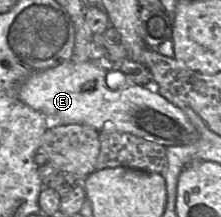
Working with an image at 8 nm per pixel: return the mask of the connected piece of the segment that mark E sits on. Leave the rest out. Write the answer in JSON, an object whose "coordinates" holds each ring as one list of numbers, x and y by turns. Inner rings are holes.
{"coordinates":[[70,59,30,75,22,83,18,96,23,103,47,117,48,128,87,125,98,132,130,133,165,147,189,145,197,140,196,129,180,108,142,85,109,89,106,84,109,71,112,69,106,69,98,62,74,62],[87,83,93,83,93,88,83,90]]}

